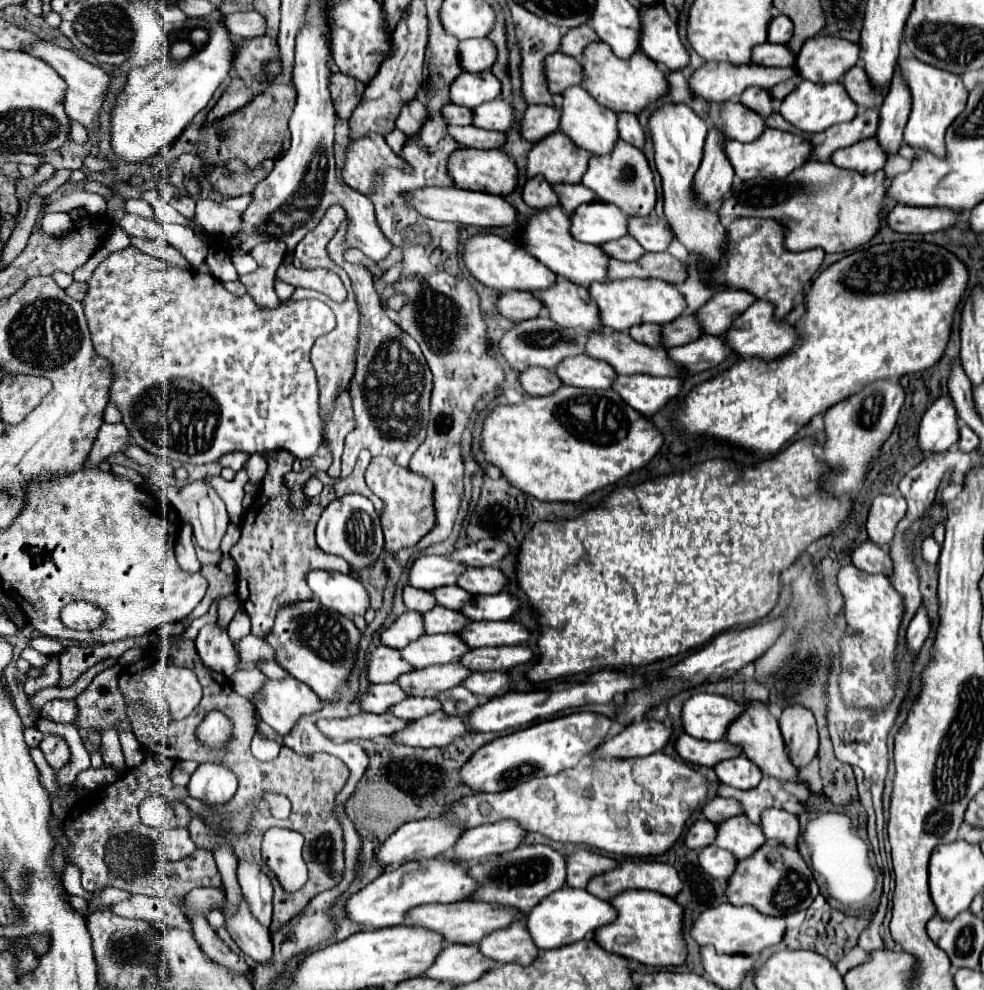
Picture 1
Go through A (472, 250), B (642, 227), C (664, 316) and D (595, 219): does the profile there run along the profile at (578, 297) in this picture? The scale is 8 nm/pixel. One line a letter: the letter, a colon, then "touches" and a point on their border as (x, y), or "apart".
A: touches (546, 287)
B: apart
C: touches (596, 308)
D: apart

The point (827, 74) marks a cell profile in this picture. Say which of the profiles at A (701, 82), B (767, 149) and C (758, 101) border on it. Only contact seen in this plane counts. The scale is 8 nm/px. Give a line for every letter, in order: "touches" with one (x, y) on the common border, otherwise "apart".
A: touches (796, 71)
B: apart
C: apart

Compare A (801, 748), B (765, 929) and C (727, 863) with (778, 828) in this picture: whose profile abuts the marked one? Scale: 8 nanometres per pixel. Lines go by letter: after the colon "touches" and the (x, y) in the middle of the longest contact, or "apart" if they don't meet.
A: apart
B: apart
C: apart

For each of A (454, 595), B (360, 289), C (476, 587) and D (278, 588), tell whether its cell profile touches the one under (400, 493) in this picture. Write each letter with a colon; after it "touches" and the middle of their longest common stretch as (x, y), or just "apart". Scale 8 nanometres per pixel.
A: apart
B: touches (391, 460)
C: apart
D: touches (371, 489)

